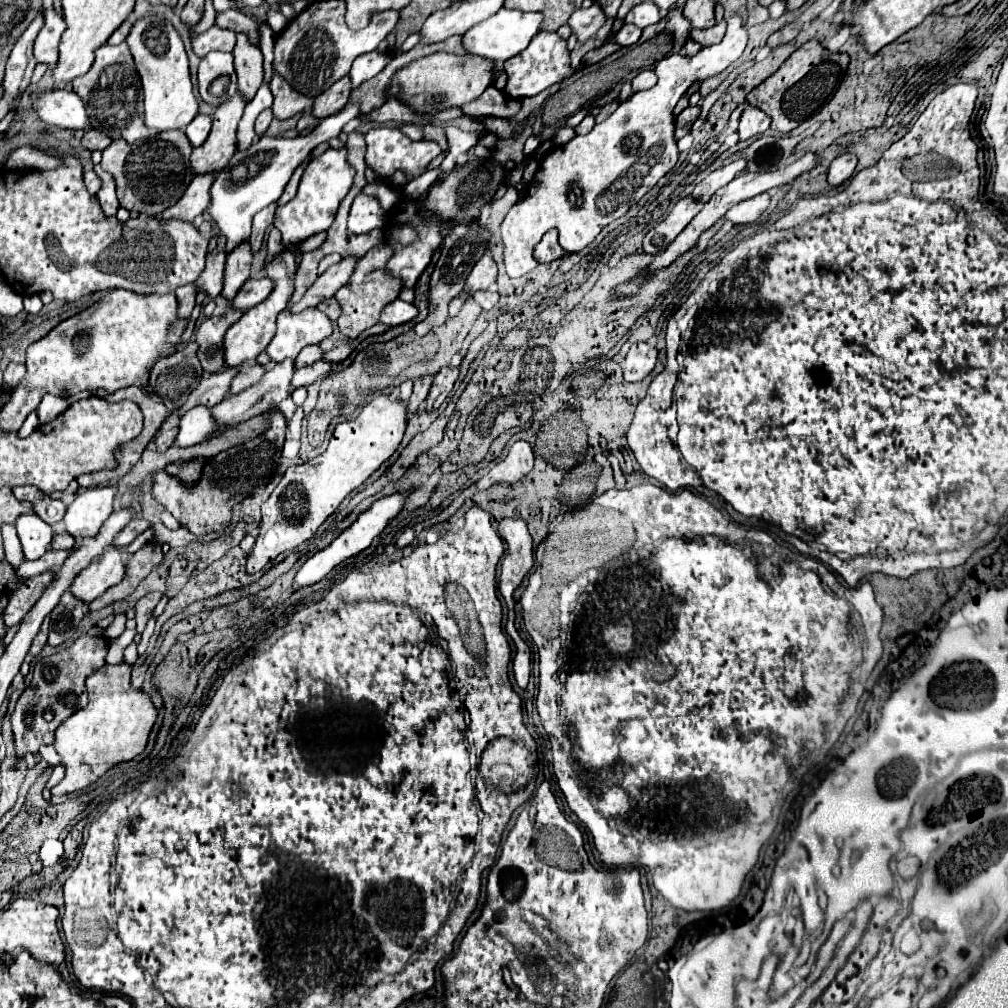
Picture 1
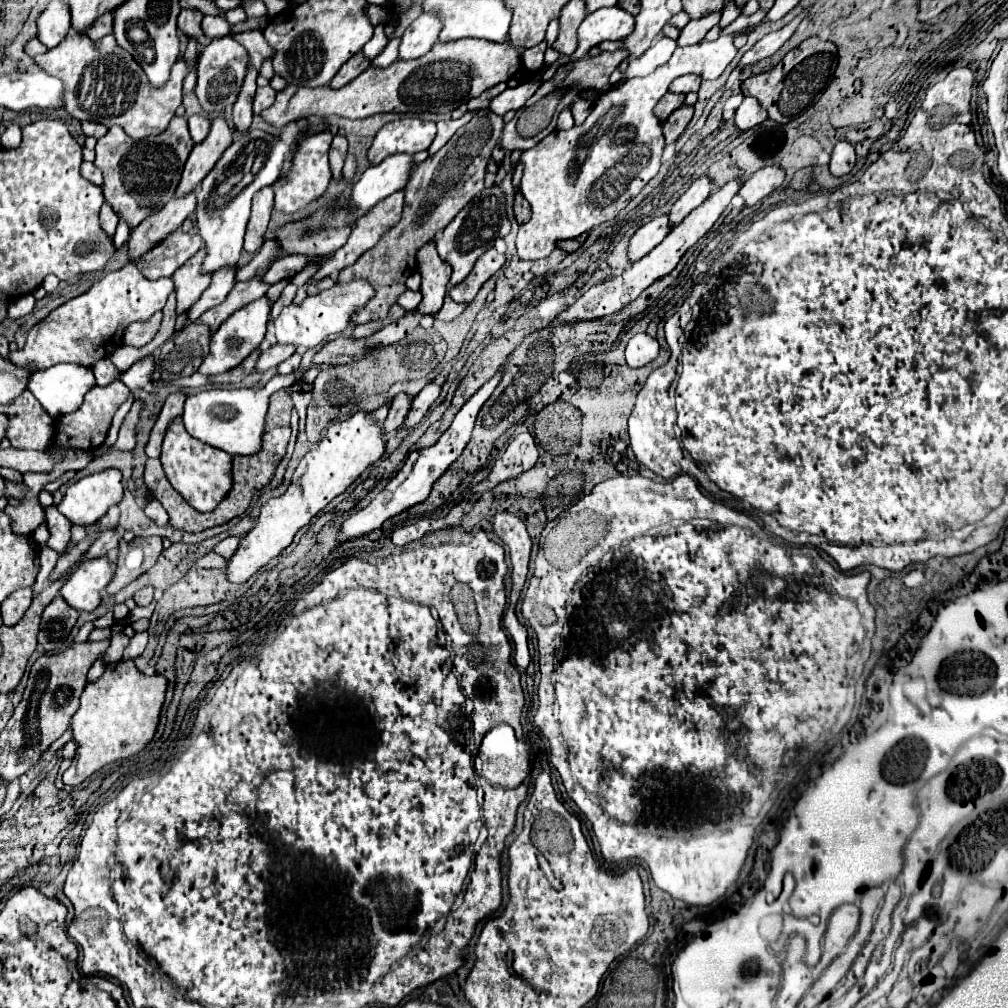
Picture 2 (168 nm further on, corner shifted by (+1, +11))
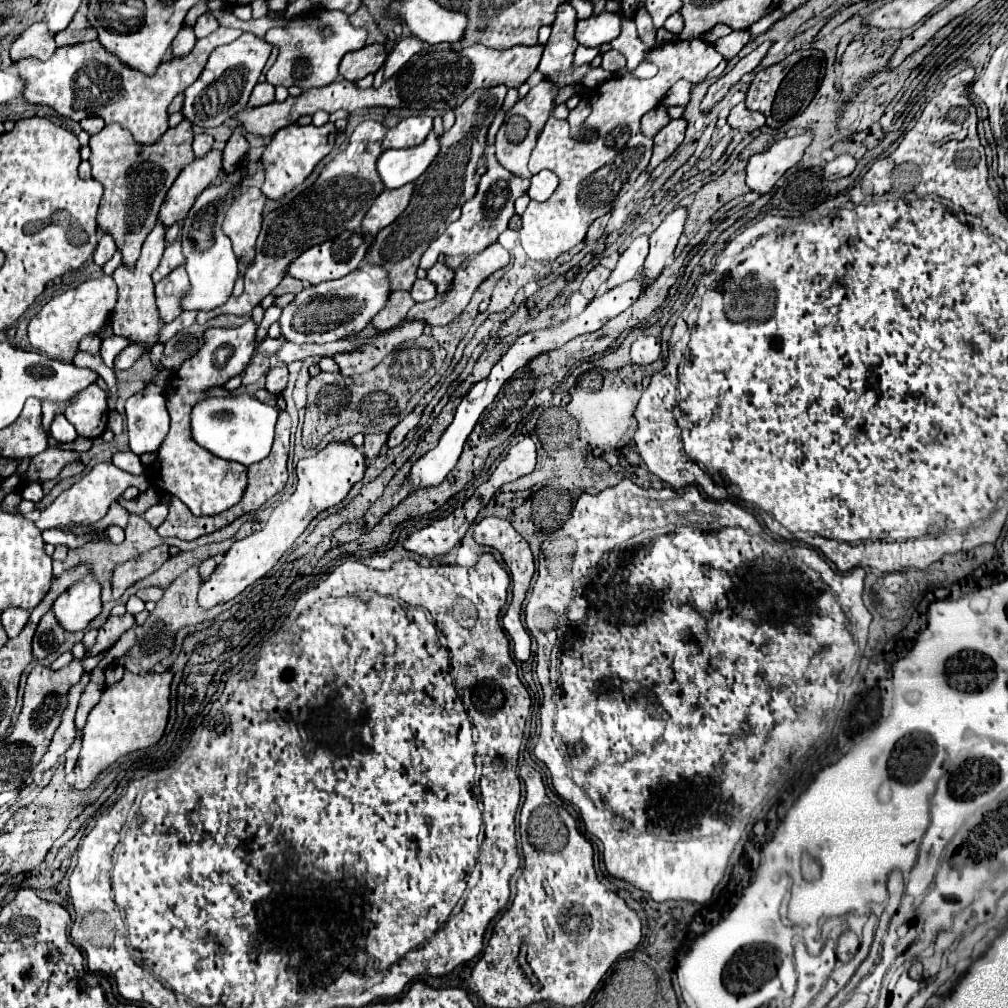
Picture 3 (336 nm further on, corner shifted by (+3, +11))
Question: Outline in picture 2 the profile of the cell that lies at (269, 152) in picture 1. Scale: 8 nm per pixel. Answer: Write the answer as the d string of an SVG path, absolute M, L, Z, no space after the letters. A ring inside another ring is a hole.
M248 130L244 134L234 134L234 142L230 144L230 148L224 152L224 156L212 168L212 172L196 188L196 224L194 226L196 226L196 230L202 236L204 246L206 246L206 258L202 262L202 274L214 274L222 268L234 268L238 264L242 240L244 240L244 232L246 232L246 224L248 224L248 216L250 216L252 196L260 188L270 186L274 180L278 180L282 160L288 154L288 150L290 150L288 144L284 144L280 138L274 138L262 130L252 130L252 132Z

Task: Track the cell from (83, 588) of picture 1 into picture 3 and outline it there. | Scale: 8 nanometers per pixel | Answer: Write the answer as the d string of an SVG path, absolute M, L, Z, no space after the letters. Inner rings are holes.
M94 574L84 576L76 584L72 584L64 594L60 594L52 606L58 622L68 632L82 630L94 620L100 610L100 582Z

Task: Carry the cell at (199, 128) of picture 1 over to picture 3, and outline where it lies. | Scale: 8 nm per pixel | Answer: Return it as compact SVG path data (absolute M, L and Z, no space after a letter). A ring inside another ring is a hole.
M194 134L192 148L196 156L204 156L212 148L212 144L214 144L214 138L210 134Z

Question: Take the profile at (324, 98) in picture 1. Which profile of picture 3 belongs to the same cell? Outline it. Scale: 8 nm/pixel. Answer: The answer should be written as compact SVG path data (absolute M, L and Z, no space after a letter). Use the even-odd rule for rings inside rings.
M370 44L360 50L348 52L340 62L340 76L356 82L368 74L374 74L386 60L386 50L382 44Z

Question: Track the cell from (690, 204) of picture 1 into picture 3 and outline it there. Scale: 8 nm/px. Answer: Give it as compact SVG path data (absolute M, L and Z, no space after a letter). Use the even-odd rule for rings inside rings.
M642 234L642 236L634 238L632 244L620 256L618 266L614 268L612 276L608 278L608 288L614 288L626 280L632 280L642 270L646 256L648 256L648 236Z

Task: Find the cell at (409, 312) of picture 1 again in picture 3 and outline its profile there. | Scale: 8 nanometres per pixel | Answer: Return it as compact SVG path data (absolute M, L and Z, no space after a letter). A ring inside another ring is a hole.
M416 280L410 296L414 302L426 302L426 300L432 300L436 296L436 288L430 280Z

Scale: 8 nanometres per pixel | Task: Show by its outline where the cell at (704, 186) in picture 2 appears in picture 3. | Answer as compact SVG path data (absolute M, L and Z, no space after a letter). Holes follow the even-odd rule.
M678 206L652 232L652 236L650 236L650 254L648 254L644 270L642 270L646 280L650 280L650 282L656 280L658 274L662 272L662 268L668 264L668 260L670 260L676 244L678 244L678 238L684 230L686 216L688 216L688 208Z

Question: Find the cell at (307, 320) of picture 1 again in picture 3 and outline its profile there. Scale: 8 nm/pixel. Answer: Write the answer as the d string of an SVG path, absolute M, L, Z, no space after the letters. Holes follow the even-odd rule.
M362 264L358 270L350 272L350 276L342 276L338 280L330 280L318 286L306 286L296 298L282 310L280 330L282 338L302 344L326 344L340 338L346 338L358 330L362 330L370 318L374 318L388 300L390 286L386 280L386 272L382 268L374 268Z

